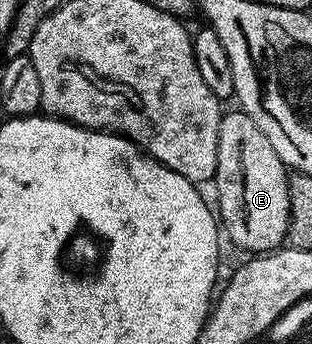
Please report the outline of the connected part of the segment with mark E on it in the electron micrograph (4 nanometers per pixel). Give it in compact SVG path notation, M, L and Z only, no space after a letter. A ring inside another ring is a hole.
M242 108L237 110L227 109L223 113L220 120L220 136L218 137L218 147L216 148L216 172L212 179L212 186L218 189L218 206L216 202L216 214L220 219L221 225L224 227L224 234L231 238L236 245L242 250L250 250L251 255L257 256L265 254L272 250L277 250L287 241L290 233L290 178L288 177L288 168L280 160L280 156L276 156L276 148L272 148L272 144L269 142L264 132L256 126L252 116L245 112Z

